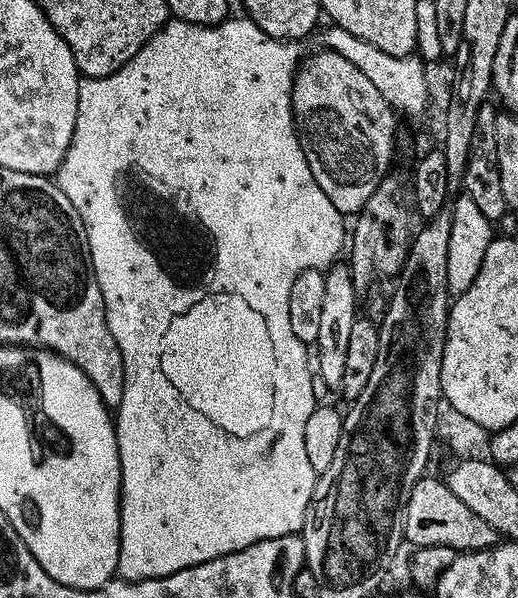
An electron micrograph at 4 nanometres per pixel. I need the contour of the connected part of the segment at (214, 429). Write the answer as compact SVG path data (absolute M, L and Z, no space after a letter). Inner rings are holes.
M242 16L242 19L240 19L240 20L239 20L239 22L238 22L238 30L226 30L226 29L227 29L227 28L195 28L195 27L193 27L193 26L191 26L191 25L190 25L190 23L188 23L188 22L179 22L179 21L177 21L177 20L170 20L170 21L167 21L167 23L166 23L166 25L165 25L165 26L163 26L163 27L162 27L162 29L160 29L160 30L157 30L157 31L156 31L156 32L155 32L155 34L153 34L153 35L152 35L152 37L151 37L151 38L150 38L150 39L149 39L149 40L148 40L148 41L146 41L146 42L145 42L145 44L143 44L143 45L142 45L142 50L141 50L141 51L140 51L140 52L136 52L136 56L132 56L132 60L128 60L128 61L127 61L127 62L126 62L126 64L125 64L125 66L121 66L121 68L120 68L120 69L118 69L118 70L117 70L117 71L116 71L116 73L114 73L114 74L109 74L109 75L108 75L108 76L104 76L104 77L103 77L103 78L87 78L87 77L83 77L83 78L82 78L82 79L81 79L81 81L79 81L79 83L78 83L78 115L77 115L77 116L76 116L76 124L75 124L75 125L74 125L74 135L73 135L73 136L72 136L72 140L71 140L71 141L70 141L70 146L69 146L69 147L68 147L68 148L67 148L67 150L66 150L66 157L65 157L65 158L63 158L63 160L62 160L62 164L61 164L61 166L59 166L59 167L58 167L58 169L57 169L57 171L56 171L56 183L57 183L57 186L58 186L58 187L59 187L59 188L60 188L60 189L62 189L62 190L63 190L63 192L64 192L64 195L65 195L65 196L67 196L67 198L68 198L68 200L69 200L69 201L70 201L70 204L71 204L71 205L72 205L72 206L73 206L73 208L75 208L75 210L76 210L76 212L77 212L77 213L78 213L78 214L79 214L79 216L80 216L80 220L81 220L81 221L82 221L82 223L83 223L83 224L84 224L84 228L85 228L85 229L86 229L86 235L87 235L87 236L88 236L88 248L89 248L89 249L90 249L90 266L91 266L91 267L92 267L92 268L93 268L93 270L94 270L94 275L95 275L95 276L96 276L96 280L97 280L97 281L98 281L98 283L99 283L99 284L100 284L100 292L101 292L101 293L102 293L102 295L103 295L103 296L104 296L104 304L105 304L105 305L106 305L106 323L107 323L107 324L108 324L108 328L109 328L109 329L110 329L110 331L111 331L111 332L112 332L112 336L113 336L113 337L114 337L114 339L115 339L115 340L116 340L116 344L117 344L117 345L118 345L118 347L119 347L119 348L120 348L120 352L121 352L121 353L122 353L122 359L123 359L123 360L124 360L124 396L123 396L123 397L122 397L122 399L121 399L121 400L120 400L120 404L119 404L119 405L118 405L118 406L117 406L117 408L116 408L116 417L115 417L115 418L114 418L114 419L113 419L113 424L114 424L114 435L115 435L115 436L116 436L116 444L117 444L117 445L118 445L118 460L119 460L119 462L120 462L120 472L121 472L121 473L122 473L122 500L121 500L121 503L120 503L120 505L121 505L121 507L122 507L122 511L121 511L121 512L120 512L120 556L119 556L119 557L118 557L118 572L117 572L117 577L120 577L120 578L125 578L125 579L126 579L126 581L127 581L127 582L139 582L139 581L140 581L140 580L144 580L144 579L145 579L145 578L163 578L163 577L164 577L164 576L168 576L168 575L169 575L169 574L171 574L171 573L172 573L172 572L180 572L180 571L182 571L182 570L183 570L183 569L184 569L184 568L186 568L186 567L192 567L192 566L195 566L195 565L196 565L196 564L200 564L200 563L206 563L206 562L207 562L207 561L208 561L208 560L212 560L212 559L215 559L215 558L216 558L216 556L222 556L222 555L227 555L227 554L228 554L228 552L234 552L234 551L239 551L239 550L240 550L240 548L246 548L246 547L247 547L247 546L249 546L249 544L254 544L254 543L258 543L258 542L259 542L259 541L260 541L260 540L264 540L264 539L272 539L272 538L275 538L275 537L276 537L276 536L282 536L282 535L288 535L288 534L293 534L293 533L297 533L297 532L298 532L298 531L299 531L299 530L300 530L300 529L301 529L301 526L302 526L302 520L303 520L303 519L304 519L304 518L305 518L305 516L306 516L306 511L307 511L307 509L308 509L308 507L309 507L309 505L310 505L310 504L311 504L311 503L312 503L312 501L313 501L313 498L314 498L314 497L315 497L315 493L314 493L314 490L315 490L315 484L316 484L316 482L317 482L317 475L318 475L318 472L317 472L317 471L316 471L316 470L314 470L314 469L312 469L312 468L311 468L311 464L309 464L309 463L308 463L308 458L307 458L307 454L306 454L306 453L305 453L305 452L304 452L304 424L305 424L305 423L306 423L306 422L307 422L307 420L308 420L308 418L309 418L309 416L310 416L310 415L311 415L311 414L312 414L312 412L313 412L313 411L314 411L314 409L315 409L315 407L316 407L316 406L317 406L317 405L318 405L318 399L316 399L316 392L315 392L315 390L314 390L314 378L315 378L315 382L316 382L316 376L315 376L315 373L314 373L314 368L313 368L313 365L312 365L312 364L311 364L311 363L310 363L310 365L309 365L309 364L308 364L308 363L306 363L306 350L308 350L308 346L307 346L307 343L305 343L305 342L302 342L302 341L300 341L300 339L299 339L299 338L298 338L298 337L297 337L297 336L296 336L296 332L294 332L294 331L293 331L293 330L292 330L292 320L291 320L291 319L290 319L290 297L291 297L291 296L292 296L292 284L296 284L296 280L297 280L297 279L298 279L298 278L299 278L299 277L300 277L300 276L301 276L301 274L302 274L302 272L303 272L303 271L304 271L304 270L320 270L320 271L325 271L325 270L326 270L326 269L327 269L327 268L329 268L329 267L331 267L331 266L333 266L333 265L335 265L335 263L337 263L337 262L338 262L338 261L339 261L339 258L338 258L338 253L340 253L340 252L341 252L341 250L342 250L342 253L343 253L343 250L344 250L344 247L345 247L345 246L346 246L346 245L347 245L347 242L348 242L348 222L347 222L347 219L346 219L346 218L345 218L345 217L344 217L344 216L343 216L343 214L341 214L341 212L340 212L340 211L338 211L338 209L337 209L337 208L336 208L336 204L332 204L332 200L328 200L328 196L324 196L324 188L320 188L320 184L316 184L316 176L312 176L312 168L308 168L308 160L307 160L307 159L306 159L306 157L305 157L305 156L304 156L304 152L303 152L303 151L302 151L302 145L301 145L301 144L300 144L300 143L299 143L299 140L298 140L298 131L297 131L297 130L295 130L295 128L294 128L294 109L293 109L293 108L292 108L292 92L293 92L293 91L294 91L294 75L295 75L295 74L297 74L297 73L298 73L298 68L299 68L299 65L300 65L300 63L301 63L301 60L302 60L302 55L301 55L301 56L300 56L300 48L299 48L299 46L301 46L301 45L300 45L300 44L299 44L299 43L296 43L296 42L295 42L295 41L292 41L292 40L288 40L288 41L286 41L286 40L279 40L279 39L276 39L276 38L273 38L273 37L272 37L272 36L268 36L268 35L267 35L267 34L266 34L266 33L264 33L264 31L263 31L263 30L262 30L262 29L261 29L261 28L259 28L259 27L258 27L258 26L257 26L257 24L255 24L255 23L254 23L254 21L253 21L253 20L252 20L252 19L251 19L251 18L249 18L249 17L248 17L248 16Z

